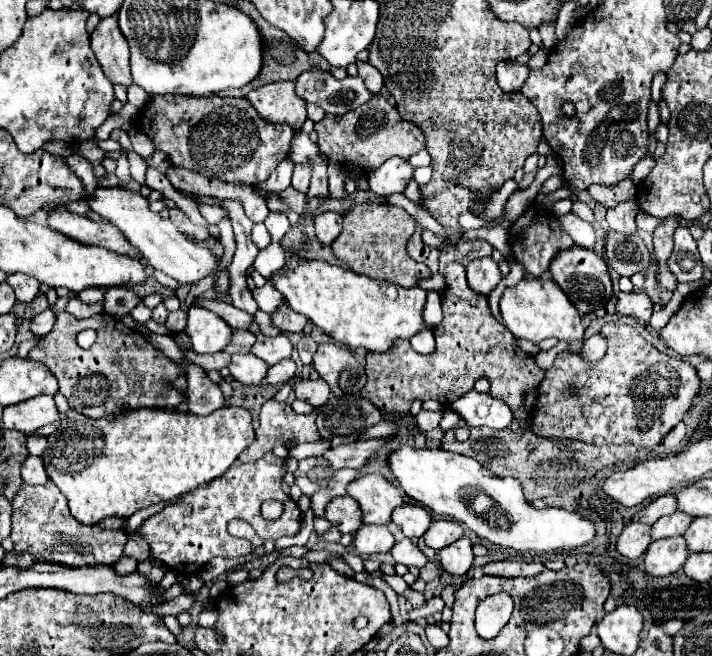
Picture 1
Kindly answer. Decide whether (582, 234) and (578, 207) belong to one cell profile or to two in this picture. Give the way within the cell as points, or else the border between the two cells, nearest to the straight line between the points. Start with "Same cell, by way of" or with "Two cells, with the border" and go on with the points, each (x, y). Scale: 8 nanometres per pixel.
Two cells, with the border (572, 211), (575, 214), (577, 214), (577, 216), (580, 216), (583, 220), (586, 220), (589, 224), (593, 225)

